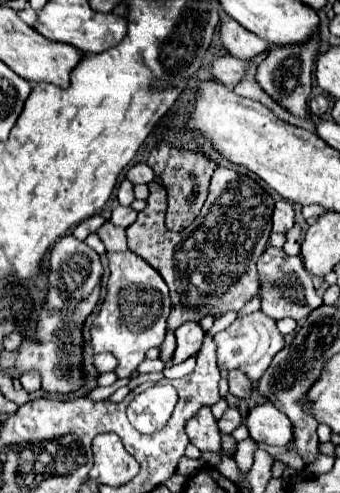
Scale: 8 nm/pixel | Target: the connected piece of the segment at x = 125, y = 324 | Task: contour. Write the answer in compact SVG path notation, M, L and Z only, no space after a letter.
M133 251L125 253L109 253L113 255L113 263L109 263L111 277L107 283L107 295L105 301L101 303L101 309L91 325L91 349L93 353L111 353L119 361L115 373L117 377L127 377L131 375L139 363L145 361L145 353L149 347L159 347L165 339L167 333L167 317L171 315L171 299L169 299L169 289L163 277L147 265L141 257L137 257Z

